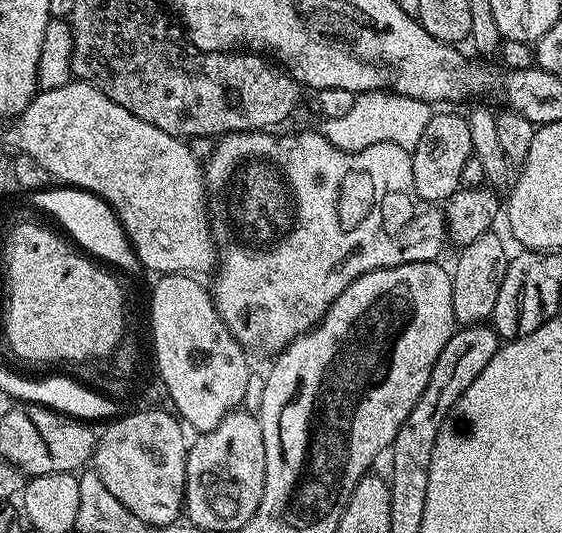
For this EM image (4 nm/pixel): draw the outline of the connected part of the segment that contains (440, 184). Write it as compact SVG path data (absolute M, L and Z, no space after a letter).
M431 114L428 129L424 129L424 137L420 137L410 156L414 192L424 201L435 205L449 201L454 192L459 190L460 172L471 159L472 149L472 133L463 116L461 119L458 115Z

